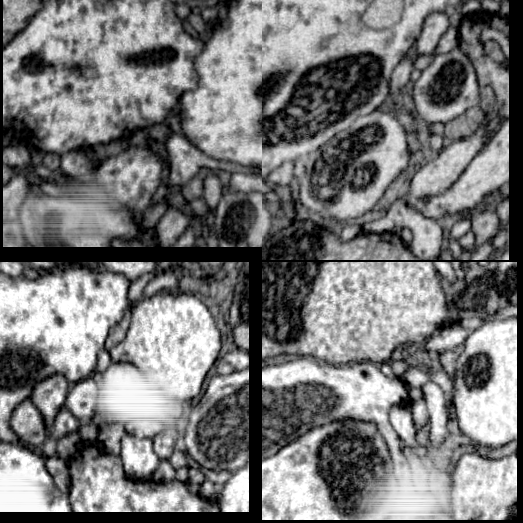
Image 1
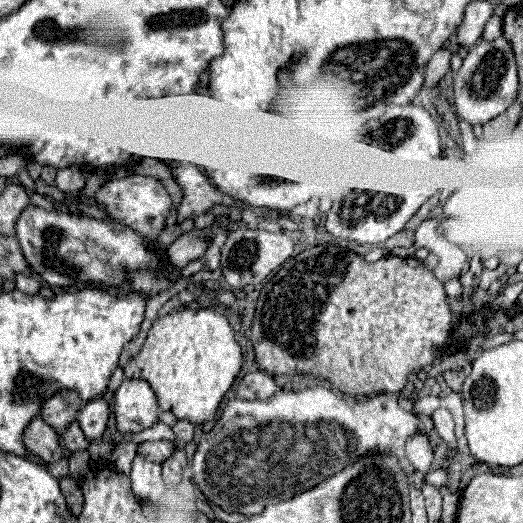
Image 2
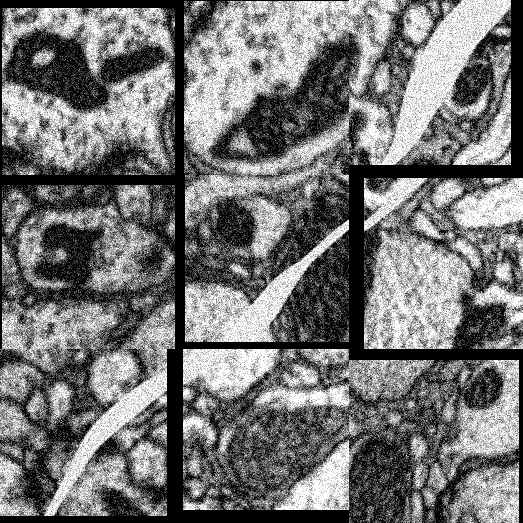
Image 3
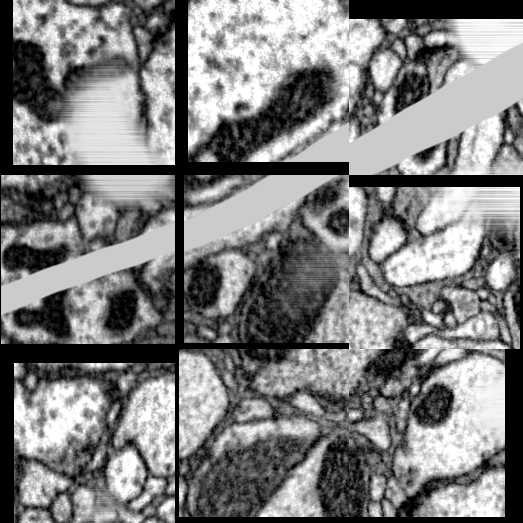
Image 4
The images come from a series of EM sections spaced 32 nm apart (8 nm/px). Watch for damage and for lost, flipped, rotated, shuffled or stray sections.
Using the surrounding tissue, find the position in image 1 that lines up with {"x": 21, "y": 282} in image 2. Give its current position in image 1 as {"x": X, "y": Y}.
{"x": 6, "y": 267}

